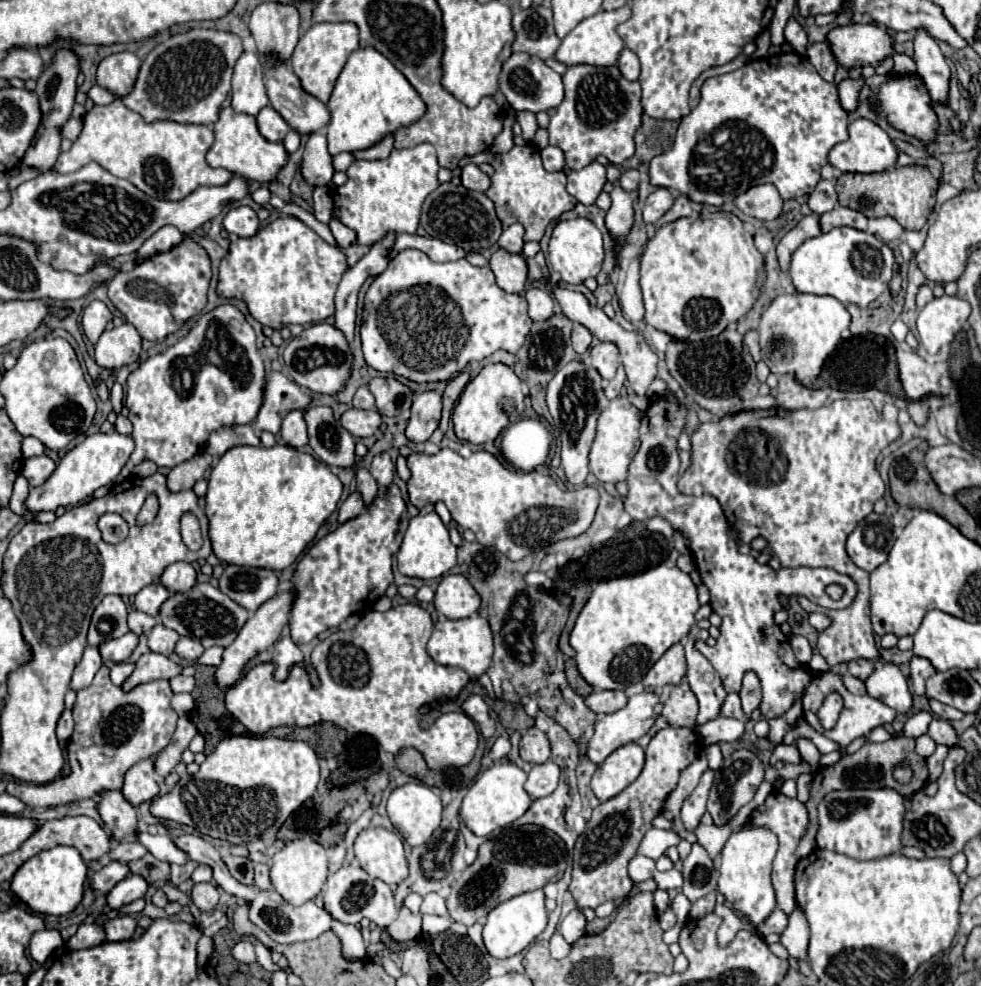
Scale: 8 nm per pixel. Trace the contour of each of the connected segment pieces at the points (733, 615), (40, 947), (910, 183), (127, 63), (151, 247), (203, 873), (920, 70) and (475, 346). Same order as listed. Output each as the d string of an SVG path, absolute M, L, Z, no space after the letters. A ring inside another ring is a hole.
M665 390L661 396L657 396L657 400L653 398L649 408L645 410L643 418L641 418L641 446L637 450L637 454L631 460L629 466L629 494L625 498L625 510L631 514L633 520L645 522L651 516L661 516L665 518L675 530L683 532L689 540L691 540L691 552L693 558L697 562L697 570L701 574L703 584L709 588L711 592L711 608L713 612L717 612L719 616L723 616L723 624L719 626L721 636L717 640L715 646L707 646L703 640L695 640L695 648L713 664L713 668L717 670L717 674L723 680L723 686L727 692L739 692L741 688L741 680L745 676L745 672L755 672L761 680L761 688L763 688L763 700L761 700L761 712L767 718L775 718L781 716L797 696L803 694L803 690L807 688L811 674L807 672L807 666L801 666L789 646L787 636L779 630L779 626L773 622L773 614L777 610L783 608L779 596L785 596L787 600L791 596L807 596L811 602L823 606L823 608L847 608L855 596L857 596L857 584L855 580L851 580L851 576L847 574L839 574L831 568L781 568L781 570L773 570L769 564L759 564L753 556L743 556L737 552L737 542L733 538L729 538L729 524L727 518L723 516L723 508L719 508L719 500L715 500L715 496L703 494L701 496L687 496L681 494L677 490L677 472L679 472L679 454L677 454L677 438L679 434L685 430L687 424L687 416L689 416L689 406L683 404L679 400L679 396L671 390ZM827 584L841 584L845 588L845 594L841 600L831 600L825 594L825 586Z
M41 930L41 932L35 932L31 942L29 942L29 954L35 962L43 964L49 954L59 948L63 944L63 938L57 930Z
M903 166L877 174L841 174L837 180L839 204L855 208L867 218L891 216L905 230L921 230L927 224L937 192L937 178L925 166Z
M133 52L111 54L101 60L97 68L97 84L113 92L115 96L125 96L137 78L141 60Z
M163 226L161 230L157 230L151 238L147 238L143 242L143 246L137 250L137 258L145 260L145 258L149 258L153 254L167 252L173 246L177 246L181 240L183 240L183 234L175 226Z
M199 864L191 878L193 878L193 882L211 882L211 880L213 880L211 866L207 866L207 864Z
M917 28L913 42L915 42L913 60L917 62L917 74L923 78L925 86L931 94L931 100L945 104L947 96L949 96L951 72L949 72L943 52L939 50L935 38L925 28Z
M403 250L367 290L361 322L361 344L365 362L371 368L405 376L413 382L437 382L453 378L469 362L483 360L499 348L515 354L529 334L531 324L525 298L503 292L495 284L495 274L491 268L471 266L465 258L455 262L431 262L419 250Z

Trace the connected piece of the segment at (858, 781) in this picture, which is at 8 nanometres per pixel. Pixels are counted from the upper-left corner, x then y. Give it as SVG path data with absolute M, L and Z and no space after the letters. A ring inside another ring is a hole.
M891 738L887 742L881 744L865 744L861 750L857 750L855 754L849 754L845 758L841 758L837 764L829 766L829 768L819 768L813 776L813 784L811 784L811 798L807 800L807 810L809 810L809 828L807 834L801 838L799 848L797 848L797 858L805 858L815 850L815 834L819 830L819 820L817 820L817 804L823 800L823 796L827 796L833 790L843 790L843 788L893 788L897 792L901 792L903 796L911 796L913 792L921 790L921 786L927 782L927 764L925 758L921 758L915 752L915 738ZM897 762L909 762L911 770L913 770L913 778L909 784L901 784L893 778L893 770L897 766Z

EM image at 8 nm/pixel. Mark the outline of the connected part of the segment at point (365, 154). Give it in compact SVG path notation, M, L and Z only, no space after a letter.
M389 134L389 136L385 136L379 144L371 146L371 148L367 148L367 150L353 152L353 156L359 158L359 160L383 160L383 158L387 158L387 156L391 154L391 150L393 150L393 136Z

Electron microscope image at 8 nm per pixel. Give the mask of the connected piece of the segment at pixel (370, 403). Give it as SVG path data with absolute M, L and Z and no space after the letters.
M361 386L361 388L355 392L353 406L355 406L355 408L363 408L363 410L375 410L375 400L373 400L373 394L369 392L367 386Z

